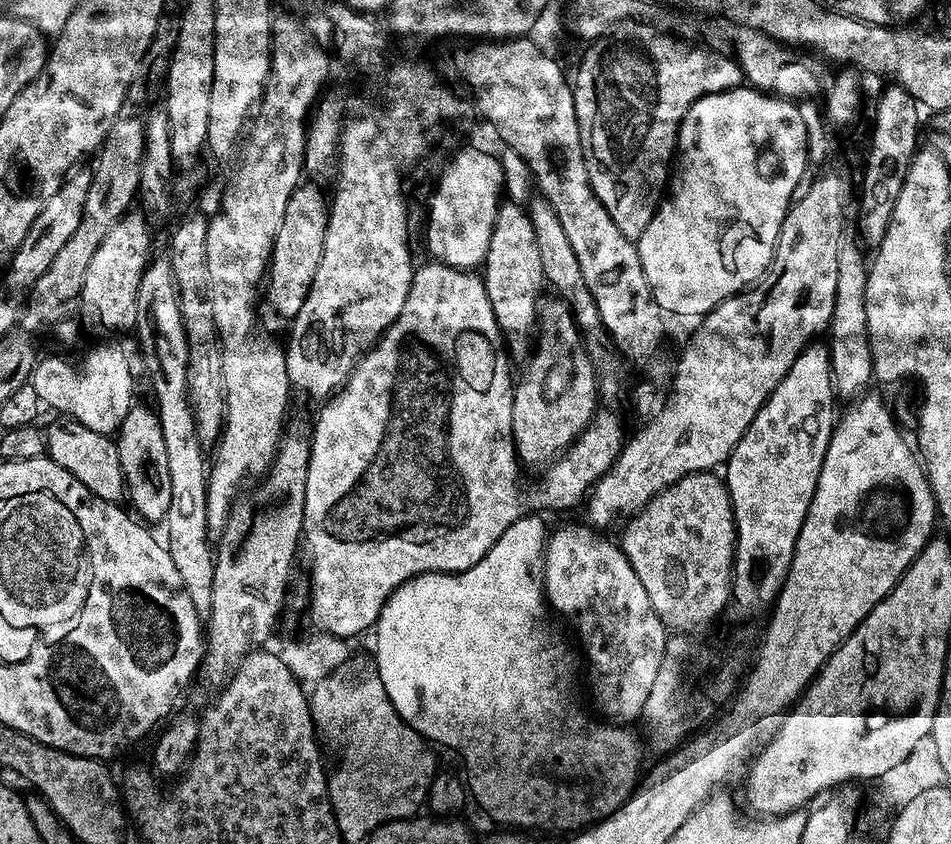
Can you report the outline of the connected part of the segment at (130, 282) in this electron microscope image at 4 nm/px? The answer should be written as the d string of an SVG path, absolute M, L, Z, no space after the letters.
M129 210L124 213L115 226L102 238L102 246L98 246L98 251L94 253L94 258L90 261L89 268L86 269L86 282L82 282L79 303L84 303L84 312L96 324L101 324L104 328L109 328L112 332L124 332L135 329L136 326L136 295L138 286L142 282L142 274L148 268L150 255L148 251L152 248L152 236L148 233L148 224L144 221L143 211Z

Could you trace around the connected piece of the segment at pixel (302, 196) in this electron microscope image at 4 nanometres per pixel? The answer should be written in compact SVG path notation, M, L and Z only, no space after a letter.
M307 184L296 188L290 202L286 202L286 218L282 218L278 238L274 238L274 250L266 273L268 304L285 322L296 319L298 310L302 310L302 302L306 302L306 294L310 294L314 274L318 274L318 266L322 262L322 246L326 238L329 201L326 196L324 200L314 185Z

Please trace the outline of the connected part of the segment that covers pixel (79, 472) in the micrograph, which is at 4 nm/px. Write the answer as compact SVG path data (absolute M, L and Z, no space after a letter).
M71 418L58 420L60 421L57 424L46 428L47 455L66 470L70 470L70 474L74 474L74 478L78 478L78 482L82 482L82 486L89 488L98 498L113 502L123 501L126 496L126 485L120 451L115 439L111 435L95 433L77 420Z

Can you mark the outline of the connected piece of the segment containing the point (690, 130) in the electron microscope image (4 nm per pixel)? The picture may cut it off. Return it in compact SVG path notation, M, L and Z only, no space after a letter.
M741 86L725 92L706 94L702 98L698 98L690 106L690 110L686 110L686 114L680 119L680 133L676 135L680 169L677 172L675 169L674 175L671 177L670 194L661 199L660 207L656 209L654 218L650 218L650 226L646 226L646 230L642 230L642 238L635 241L642 262L642 270L646 274L646 282L650 286L661 312L665 314L673 312L676 316L703 318L726 298L735 297L745 288L752 287L770 266L778 242L778 234L782 230L782 222L796 196L798 182L802 178L802 174L809 171L810 168L806 122L802 118L800 108L792 104L795 103L791 99L761 92L760 89L751 86Z

